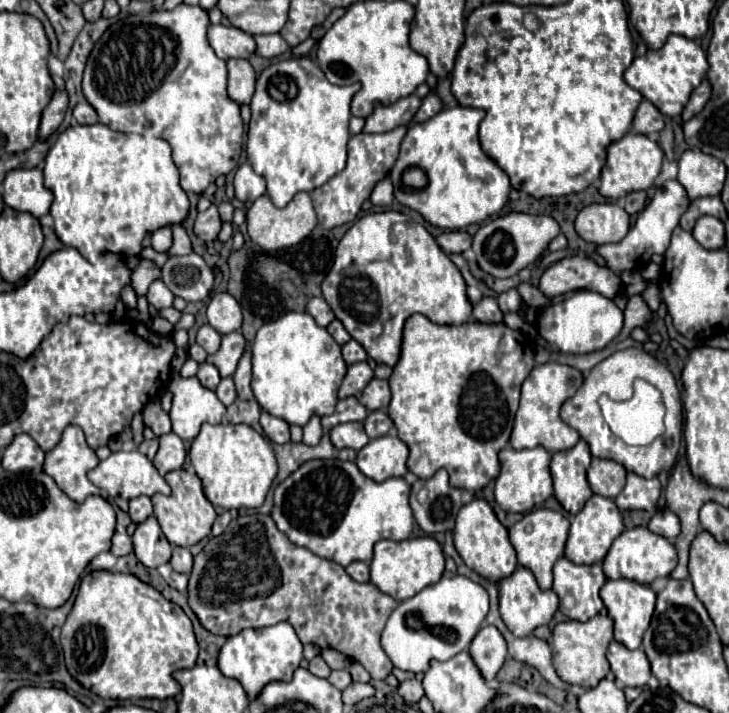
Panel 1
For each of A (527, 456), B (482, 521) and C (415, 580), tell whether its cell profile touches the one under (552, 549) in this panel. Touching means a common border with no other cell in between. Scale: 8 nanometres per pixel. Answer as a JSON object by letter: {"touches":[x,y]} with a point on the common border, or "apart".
{"A":{"touches":[533,508]},"B":{"touches":[512,546]},"C":"apart"}

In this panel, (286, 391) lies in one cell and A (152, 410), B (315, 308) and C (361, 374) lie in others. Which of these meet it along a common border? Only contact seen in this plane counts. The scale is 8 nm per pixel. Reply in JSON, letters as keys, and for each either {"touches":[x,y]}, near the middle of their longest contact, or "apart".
{"A":"apart","B":{"touches":[315,320]},"C":{"touches":[341,382]}}

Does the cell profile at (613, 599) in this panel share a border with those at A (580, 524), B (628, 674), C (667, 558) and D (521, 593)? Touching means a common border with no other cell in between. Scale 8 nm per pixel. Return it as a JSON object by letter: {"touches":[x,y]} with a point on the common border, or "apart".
{"A":"apart","B":{"touches":[626,646]},"C":{"touches":[630,580]},"D":"apart"}

